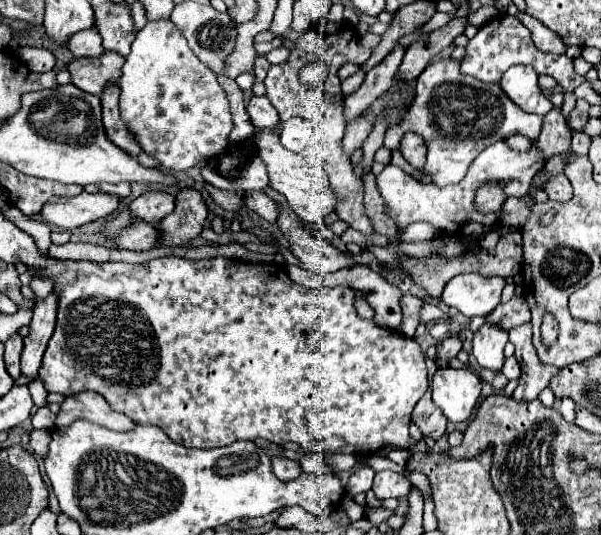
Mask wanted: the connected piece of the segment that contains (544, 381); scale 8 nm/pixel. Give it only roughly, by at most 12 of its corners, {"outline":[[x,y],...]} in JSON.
{"outline":[[532,326],[510,330],[522,368],[514,400],[536,400],[560,368],[540,362]]}

